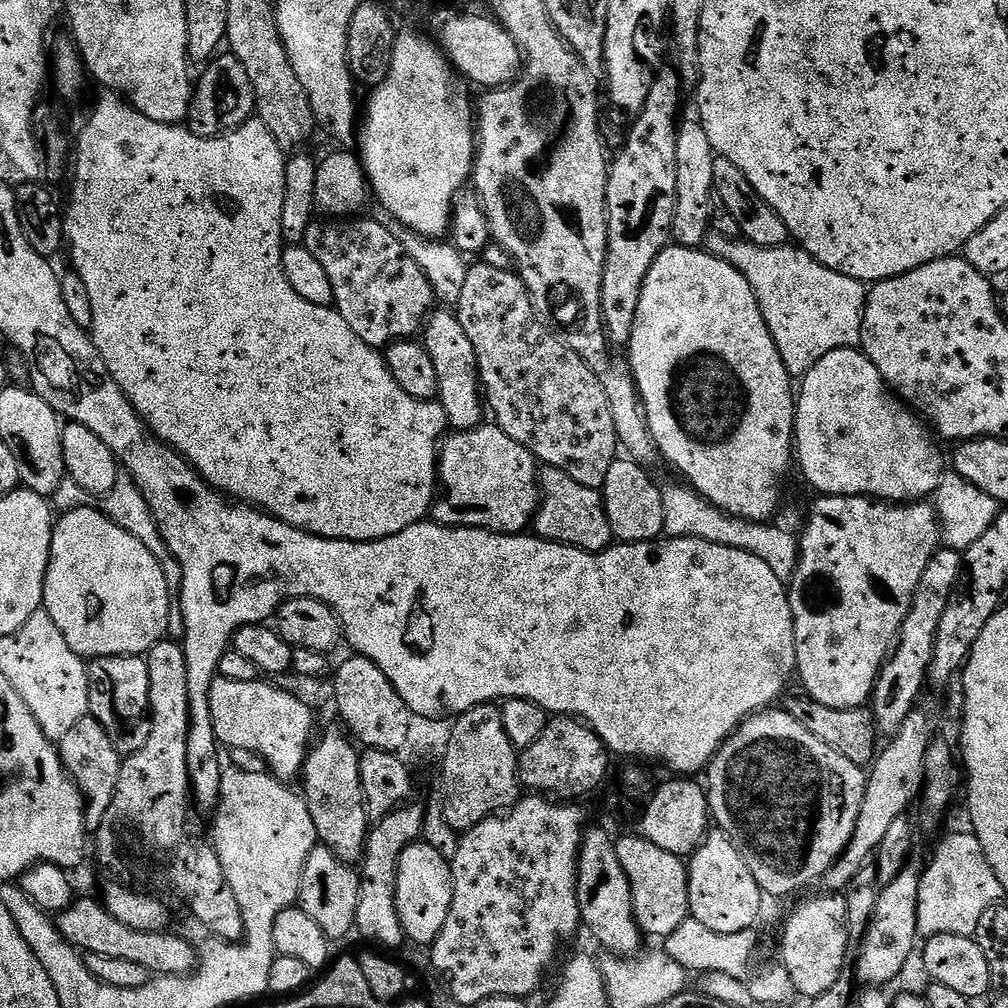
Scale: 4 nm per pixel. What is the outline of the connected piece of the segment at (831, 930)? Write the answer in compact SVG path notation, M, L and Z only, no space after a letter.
M823 894L800 904L788 916L784 924L784 933L780 936L779 963L784 965L790 973L790 982L794 982L797 993L804 998L811 998L818 994L826 994L840 976L845 975L844 963L848 960L848 927L846 926L846 899L840 894Z

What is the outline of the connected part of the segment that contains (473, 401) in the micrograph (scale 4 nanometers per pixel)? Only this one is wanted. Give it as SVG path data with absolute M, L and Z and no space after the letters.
M433 311L422 329L422 343L438 373L438 403L442 410L446 410L449 429L465 432L480 427L486 420L486 400L482 395L480 367L474 342L470 342L466 330L462 330L462 322L458 322L455 311Z

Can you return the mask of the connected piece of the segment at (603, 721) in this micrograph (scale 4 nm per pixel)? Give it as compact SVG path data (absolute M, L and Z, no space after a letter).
M120 386L112 388L112 392L104 392L104 428L100 428L97 432L98 438L110 447L112 453L115 454L117 461L125 468L125 471L131 476L132 480L142 490L143 496L148 501L152 513L156 518L156 523L160 525L160 532L163 535L163 540L166 542L169 552L180 564L182 570L182 582L180 583L180 595L178 597L178 612L184 615L184 636L182 635L182 643L184 645L184 653L186 654L186 682L190 689L190 734L188 735L188 773L192 779L192 795L195 803L200 804L208 810L215 809L220 802L220 787L222 786L222 774L224 773L225 765L220 764L220 751L222 745L216 738L214 730L214 718L210 710L210 690L214 686L214 682L218 678L220 663L222 662L222 654L226 654L230 650L230 645L233 643L236 632L239 628L243 628L246 624L262 624L272 619L279 613L279 610L287 600L293 600L296 596L309 596L315 600L320 600L323 604L329 604L336 612L336 616L340 619L340 627L342 629L343 639L348 640L348 644L353 653L365 656L370 662L374 662L381 668L386 678L393 684L394 689L405 700L409 710L417 716L431 717L457 717L462 712L468 712L474 706L479 704L491 704L493 702L507 702L510 700L529 700L538 706L542 706L544 711L549 714L558 716L570 716L577 720L584 721L588 727L592 728L598 738L602 738L602 742L608 747L609 753L613 757L616 756L633 756L636 760L657 760L660 764L665 764L669 768L669 773L672 774L696 774L692 772L703 773L711 764L716 751L722 747L724 743L736 733L738 725L748 716L754 715L755 712L763 712L775 705L777 701L785 695L787 686L791 680L797 675L796 670L796 639L794 638L794 617L792 616L792 607L788 601L788 589L786 584L780 581L770 570L770 566L762 562L761 558L755 557L754 554L747 553L746 550L732 549L730 546L715 545L714 542L702 541L697 537L678 537L676 539L661 538L653 540L650 544L622 544L617 543L615 546L607 548L604 552L587 552L581 548L571 548L565 544L555 544L549 540L542 540L535 534L517 534L515 536L506 536L503 532L487 532L481 528L449 528L447 524L437 524L435 522L421 522L410 526L406 530L402 530L393 536L387 536L381 540L327 540L324 536L315 536L309 532L302 531L301 528L295 528L293 524L287 524L285 520L280 520L276 516L269 516L267 512L255 507L249 506L243 502L233 502L224 493L218 492L212 485L206 483L192 465L180 455L176 449L169 447L149 430L148 424L144 423L136 408L125 396L125 392Z

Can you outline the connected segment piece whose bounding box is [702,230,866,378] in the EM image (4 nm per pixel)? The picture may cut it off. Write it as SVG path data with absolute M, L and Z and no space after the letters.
M712 230L702 247L704 251L730 262L730 266L734 266L734 270L738 270L742 278L750 282L750 290L754 290L754 298L758 298L762 318L770 330L770 338L774 338L774 346L778 346L782 366L786 366L789 376L802 378L807 372L814 370L814 366L818 366L818 362L822 362L826 354L843 348L856 348L860 344L866 299L866 288L861 281L822 266L822 262L818 262L807 250L791 243L780 248L754 246L746 239L724 236Z

